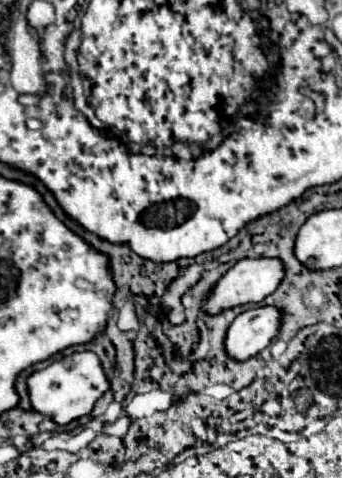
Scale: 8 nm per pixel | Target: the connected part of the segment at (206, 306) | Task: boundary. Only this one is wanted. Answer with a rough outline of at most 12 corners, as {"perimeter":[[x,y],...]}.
{"perimeter":[[278,258],[236,262],[204,312],[258,304],[284,276]]}

